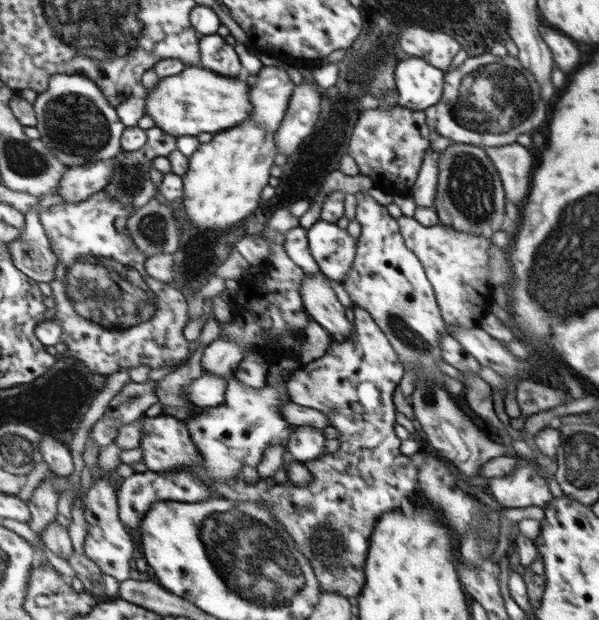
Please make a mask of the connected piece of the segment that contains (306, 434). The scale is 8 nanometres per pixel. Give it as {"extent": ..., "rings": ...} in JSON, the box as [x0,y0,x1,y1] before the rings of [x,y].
{"extent":[286,426,326,462],"rings":[[[298,426],[296,433],[289,439],[286,450],[295,459],[313,462],[326,455],[324,430],[316,427]]]}

